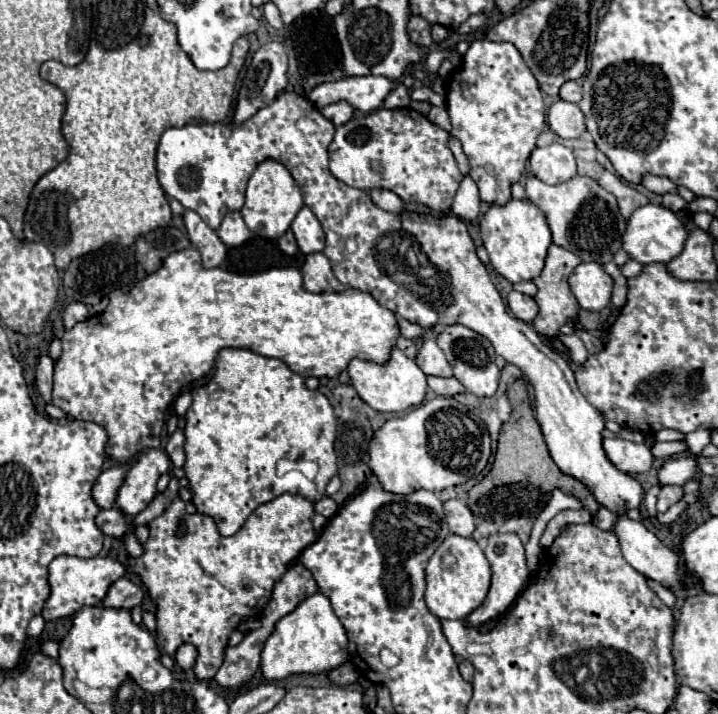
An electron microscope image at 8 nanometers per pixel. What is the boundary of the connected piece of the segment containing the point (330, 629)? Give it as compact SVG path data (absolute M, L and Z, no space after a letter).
M317 591L315 595L301 601L295 611L285 615L275 625L275 631L269 635L261 653L261 669L265 679L281 681L295 673L331 671L345 663L347 657L349 657L347 633L333 611L329 597Z

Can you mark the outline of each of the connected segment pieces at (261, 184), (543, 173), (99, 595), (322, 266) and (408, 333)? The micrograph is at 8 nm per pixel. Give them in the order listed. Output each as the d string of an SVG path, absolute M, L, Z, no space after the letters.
M267 159L253 171L253 175L249 179L245 205L241 207L241 215L247 223L247 227L255 235L259 235L263 239L277 241L289 229L293 217L297 215L297 211L301 207L303 207L303 197L301 197L301 191L297 187L295 179L291 177L291 173L281 163Z
M561 143L537 147L529 157L529 171L549 185L569 181L577 175L575 155Z
M59 555L49 565L51 595L49 595L49 601L45 603L41 615L47 621L53 621L53 619L73 615L75 611L79 611L85 605L99 605L105 599L109 587L117 579L125 577L125 573L127 573L125 565L121 561L117 561L117 559L113 559L113 557L81 559L81 557L75 557L75 555Z
M323 253L307 255L301 273L305 273L305 289L313 293L321 293L321 289L345 289L333 275L331 263Z
M399 319L399 329L401 329L401 335L405 337L405 339L419 339L419 337L423 337L429 329L425 329L425 327L421 327L421 325L417 325L417 323L411 323L411 321L407 321L407 319Z

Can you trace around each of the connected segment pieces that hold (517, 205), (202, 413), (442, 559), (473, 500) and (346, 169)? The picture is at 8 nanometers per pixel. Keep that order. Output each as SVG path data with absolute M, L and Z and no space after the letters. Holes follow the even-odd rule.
M511 199L505 205L491 205L481 217L481 239L491 257L493 269L507 281L533 279L543 271L545 255L551 245L551 231L545 213L529 199Z
M221 349L215 359L213 379L203 387L193 389L191 397L193 403L185 415L187 461L183 469L193 491L193 505L197 507L197 513L213 517L221 535L235 535L259 505L283 493L297 493L311 503L317 503L321 497L325 497L327 481L337 475L337 455L333 449L337 417L329 399L319 389L307 389L305 379L293 373L283 361L257 355L249 349ZM281 459L309 459L317 463L325 461L325 477L319 477L315 483L277 477L275 465Z
M449 535L427 565L427 609L439 619L463 619L485 599L491 583L491 565L473 539Z
M517 379L507 389L507 397L513 405L513 413L501 429L493 469L481 483L477 483L469 491L467 505L473 511L473 515L481 517L481 519L491 517L495 523L503 523L505 519L521 517L521 515L537 517L545 509L547 501L551 499L553 489L561 489L567 495L579 497L579 501L595 515L601 505L593 499L593 495L585 489L583 483L579 483L575 477L563 475L559 471L559 467L555 465L555 461L551 459L547 445L543 441L543 435L541 435L541 427L533 415L531 403L529 403L525 379Z
M409 107L395 111L377 109L373 113L353 117L345 125L337 127L335 139L329 145L329 171L349 187L357 187L361 191L371 191L377 187L389 189L395 191L405 203L421 203L435 213L447 213L451 209L453 197L463 181L463 175L449 149L449 133Z

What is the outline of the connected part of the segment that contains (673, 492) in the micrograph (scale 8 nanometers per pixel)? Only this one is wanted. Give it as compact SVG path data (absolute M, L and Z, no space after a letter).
M663 485L657 495L657 511L665 513L671 505L675 505L683 497L683 489L679 485Z

